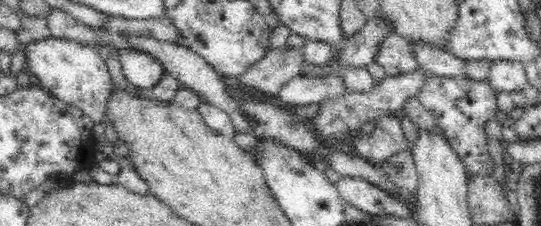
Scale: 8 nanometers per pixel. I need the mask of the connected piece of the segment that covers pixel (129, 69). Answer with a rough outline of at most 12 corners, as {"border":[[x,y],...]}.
{"border":[[139,49],[117,51],[125,79],[147,91],[164,66]]}

